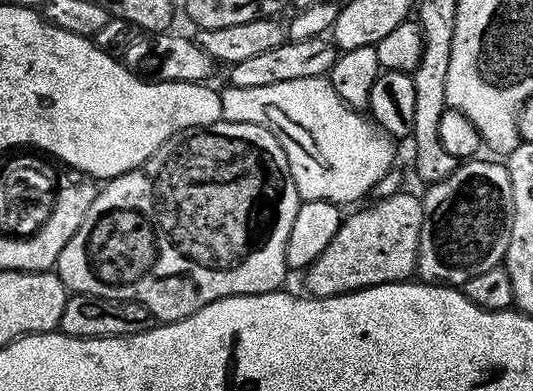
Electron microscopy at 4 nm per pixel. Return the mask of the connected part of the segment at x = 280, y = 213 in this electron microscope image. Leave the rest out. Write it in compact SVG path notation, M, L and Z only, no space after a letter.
M222 121L211 123L207 127L196 127L190 131L180 131L174 139L165 141L149 158L139 167L117 176L115 179L106 180L96 190L93 205L89 205L89 213L85 213L85 221L69 237L69 245L61 249L57 264L59 280L66 285L68 292L81 295L96 295L102 299L116 301L130 301L140 303L147 308L156 320L163 323L176 323L178 319L189 317L205 305L218 299L233 297L234 295L260 295L270 291L280 290L289 274L285 261L285 245L289 245L289 232L297 218L297 209L301 200L299 190L291 176L289 161L285 157L285 149L269 133L269 129L261 129L261 125L252 123L224 123Z

